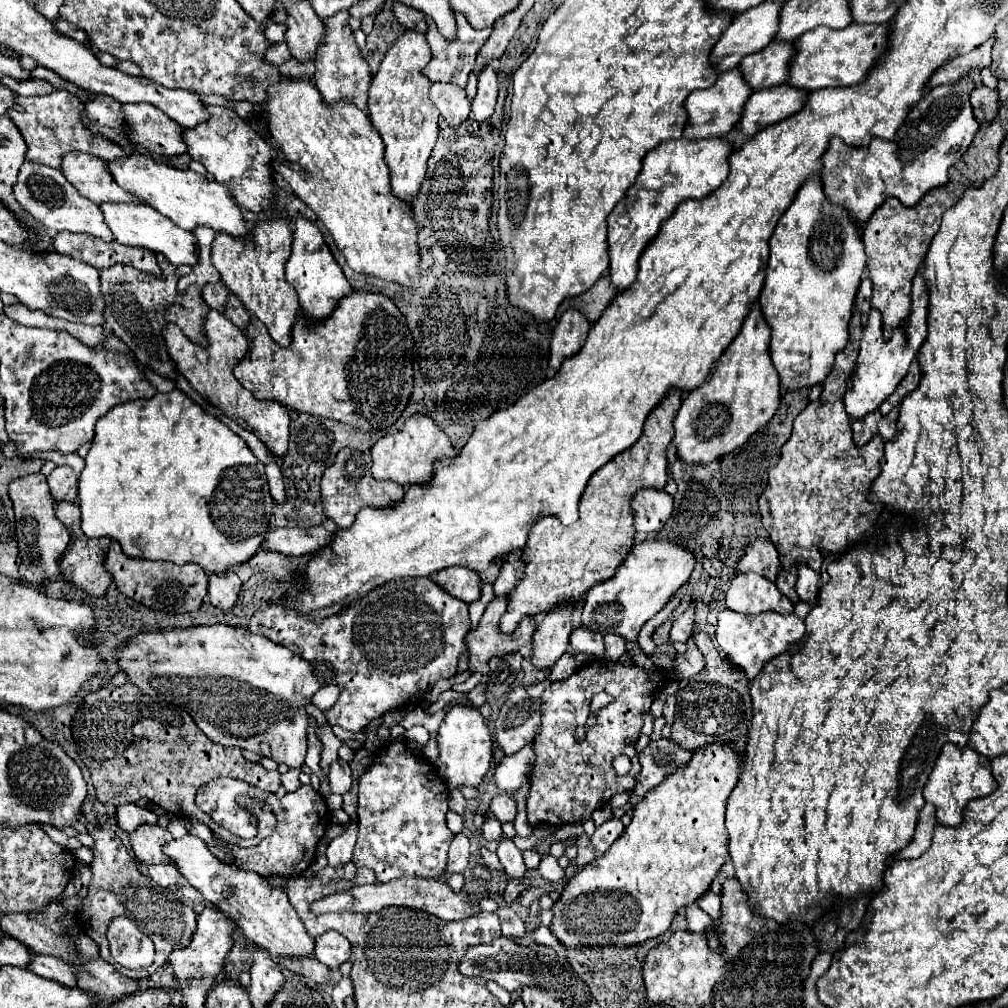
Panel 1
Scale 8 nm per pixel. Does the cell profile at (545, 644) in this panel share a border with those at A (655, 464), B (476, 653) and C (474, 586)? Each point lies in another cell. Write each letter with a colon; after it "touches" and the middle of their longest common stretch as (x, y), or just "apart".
A: touches (552, 611)
B: touches (533, 632)
C: apart

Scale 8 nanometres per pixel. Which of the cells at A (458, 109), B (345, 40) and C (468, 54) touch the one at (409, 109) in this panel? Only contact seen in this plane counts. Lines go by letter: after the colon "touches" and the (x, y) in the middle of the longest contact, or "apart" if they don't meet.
A: touches (431, 98)
B: touches (368, 94)
C: touches (430, 59)

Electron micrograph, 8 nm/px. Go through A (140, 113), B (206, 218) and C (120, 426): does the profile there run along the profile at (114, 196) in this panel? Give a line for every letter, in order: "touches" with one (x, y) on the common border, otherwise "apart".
A: apart
B: touches (121, 186)
C: apart

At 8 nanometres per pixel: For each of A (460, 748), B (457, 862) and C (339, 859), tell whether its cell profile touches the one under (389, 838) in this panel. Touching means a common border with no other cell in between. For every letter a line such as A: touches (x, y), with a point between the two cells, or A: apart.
A: touches (439, 776)
B: touches (447, 852)
C: touches (355, 841)

